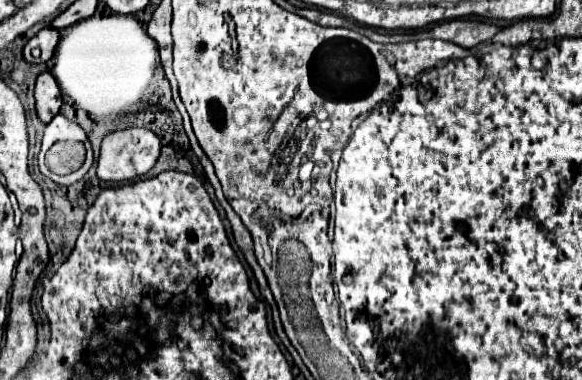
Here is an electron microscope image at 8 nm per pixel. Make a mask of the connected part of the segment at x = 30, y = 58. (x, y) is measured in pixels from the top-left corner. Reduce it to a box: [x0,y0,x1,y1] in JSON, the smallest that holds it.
[23,28,59,64]

